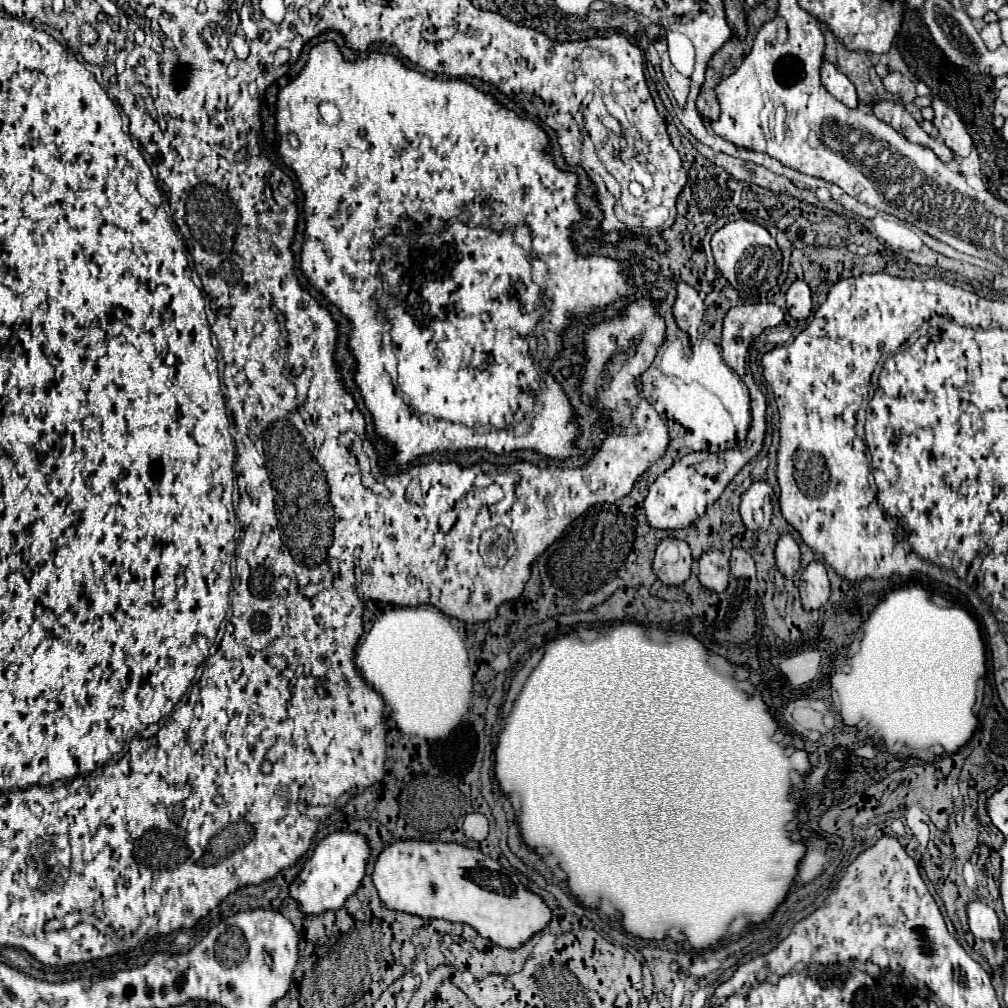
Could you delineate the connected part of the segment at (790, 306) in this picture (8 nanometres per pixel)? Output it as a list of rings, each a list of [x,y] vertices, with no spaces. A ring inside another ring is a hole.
[[[797,279],[789,291],[787,291],[787,311],[793,319],[807,319],[811,309],[813,309],[813,303],[811,303],[811,289],[809,285],[803,281],[803,279]]]

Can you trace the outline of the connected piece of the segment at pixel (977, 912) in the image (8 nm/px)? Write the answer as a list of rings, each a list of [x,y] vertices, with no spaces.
[[[975,899],[967,903],[967,919],[969,919],[969,929],[975,937],[985,939],[985,941],[999,941],[1001,937],[1001,927],[999,927],[999,919],[995,915],[995,911]]]

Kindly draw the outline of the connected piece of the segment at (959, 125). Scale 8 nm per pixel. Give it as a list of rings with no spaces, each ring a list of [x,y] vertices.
[[[933,97],[931,107],[935,111],[933,123],[939,129],[939,137],[945,141],[947,147],[951,147],[957,157],[967,157],[973,149],[973,141],[957,111],[939,97]]]

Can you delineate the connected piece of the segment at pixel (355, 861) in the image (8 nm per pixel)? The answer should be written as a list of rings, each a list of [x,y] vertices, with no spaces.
[[[335,831],[323,837],[313,849],[313,855],[305,861],[301,873],[289,885],[289,895],[291,899],[297,901],[297,909],[303,915],[319,915],[323,911],[343,907],[345,899],[357,891],[365,875],[367,857],[369,857],[369,847],[365,837],[359,833]]]

